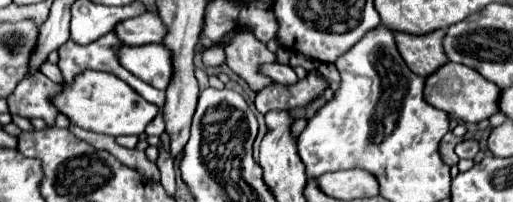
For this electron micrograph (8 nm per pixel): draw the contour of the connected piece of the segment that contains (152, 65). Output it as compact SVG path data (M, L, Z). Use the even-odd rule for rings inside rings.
M140 45L120 47L118 61L126 65L136 77L156 89L166 89L172 77L172 55L164 45Z

